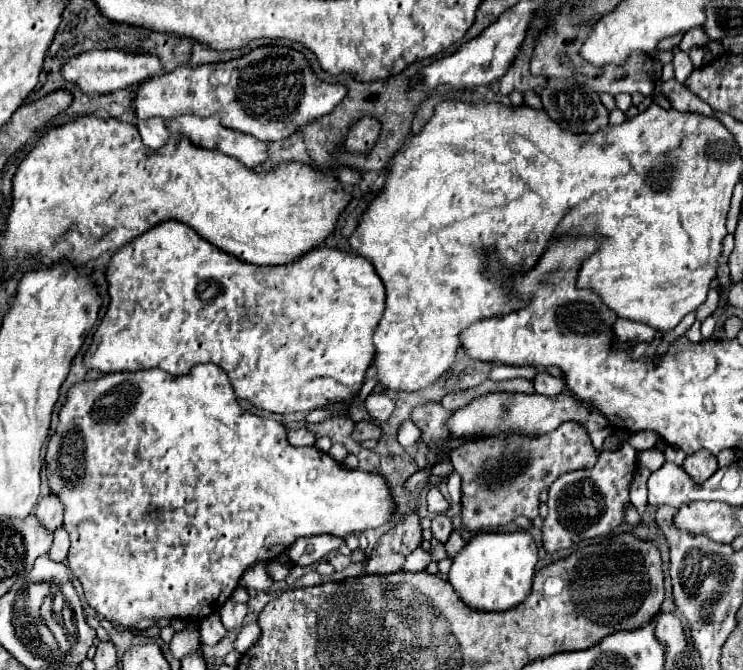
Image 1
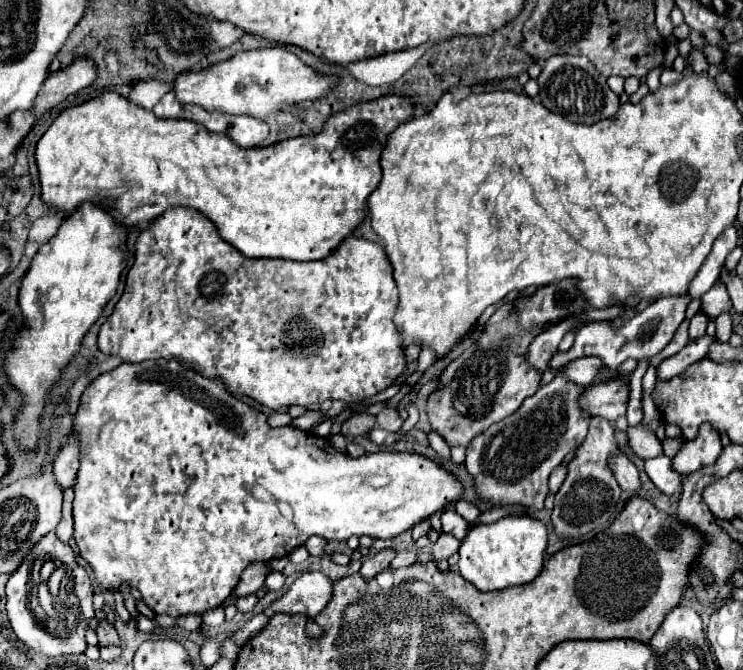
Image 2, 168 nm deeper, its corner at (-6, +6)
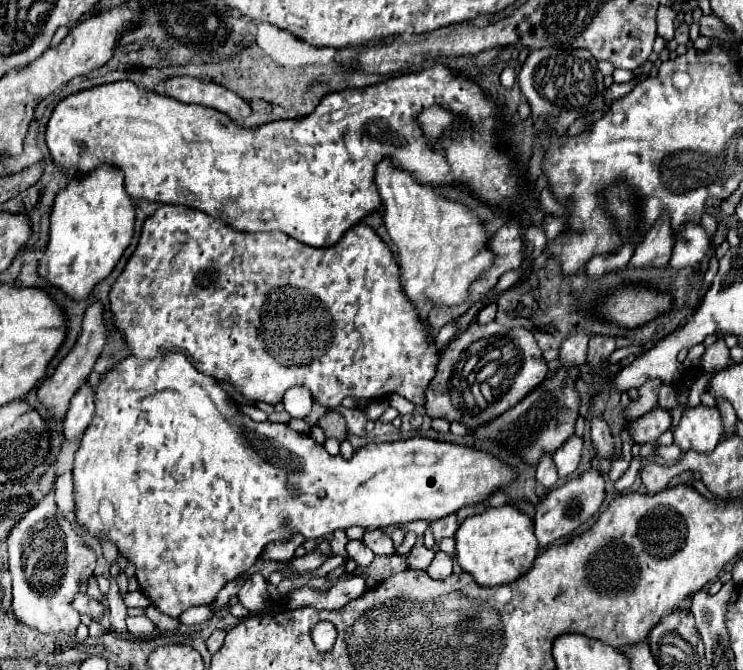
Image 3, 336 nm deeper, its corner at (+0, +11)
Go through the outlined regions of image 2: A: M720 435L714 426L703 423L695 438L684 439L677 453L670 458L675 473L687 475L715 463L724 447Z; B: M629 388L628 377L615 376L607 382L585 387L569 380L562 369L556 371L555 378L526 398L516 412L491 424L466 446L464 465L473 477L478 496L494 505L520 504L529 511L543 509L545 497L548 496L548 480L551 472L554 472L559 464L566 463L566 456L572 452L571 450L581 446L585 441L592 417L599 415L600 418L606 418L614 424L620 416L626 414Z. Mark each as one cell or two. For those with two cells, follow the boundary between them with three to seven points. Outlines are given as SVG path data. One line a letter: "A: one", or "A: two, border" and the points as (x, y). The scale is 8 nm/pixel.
A: one
B: two, border (586, 387), (581, 395), (580, 404), (592, 416)

